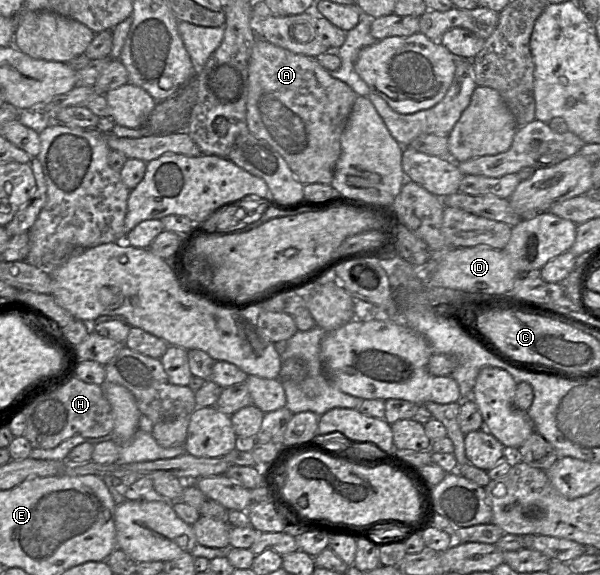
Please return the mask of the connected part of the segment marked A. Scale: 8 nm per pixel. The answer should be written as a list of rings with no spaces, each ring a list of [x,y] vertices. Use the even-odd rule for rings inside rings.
[[[262,38],[252,49],[248,71],[247,128],[269,143],[286,161],[302,184],[330,184],[341,153],[340,137],[359,95],[346,83],[331,77],[315,57],[293,53]]]

